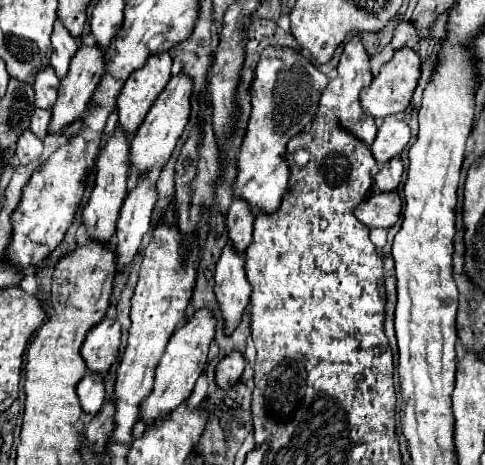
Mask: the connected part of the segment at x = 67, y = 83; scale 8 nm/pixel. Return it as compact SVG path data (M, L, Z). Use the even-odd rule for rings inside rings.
M92 45L92 47L80 47L78 49L78 53L70 61L68 75L60 83L58 99L56 99L56 103L50 109L52 111L52 119L50 119L50 127L48 127L50 135L62 133L64 127L68 127L70 123L76 123L86 113L90 97L92 97L92 93L94 93L94 89L96 89L96 85L100 81L102 69L104 69L104 53L96 45Z

